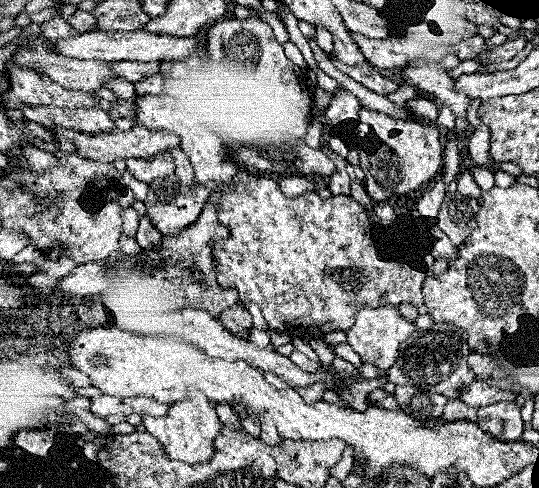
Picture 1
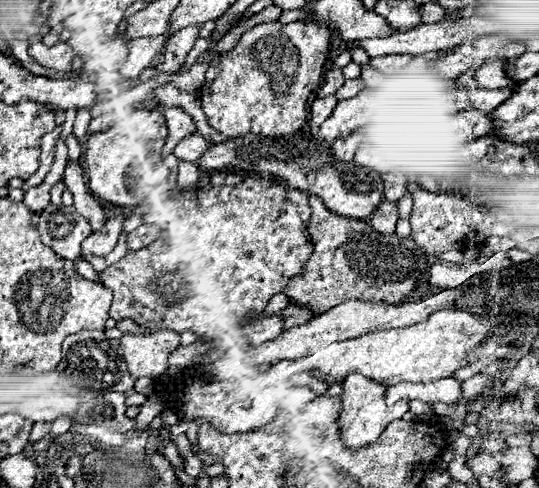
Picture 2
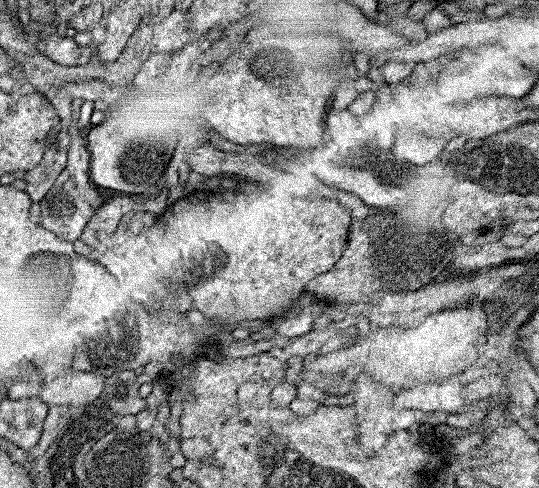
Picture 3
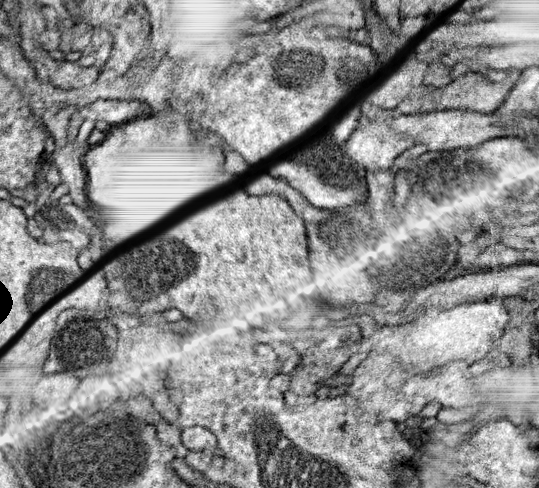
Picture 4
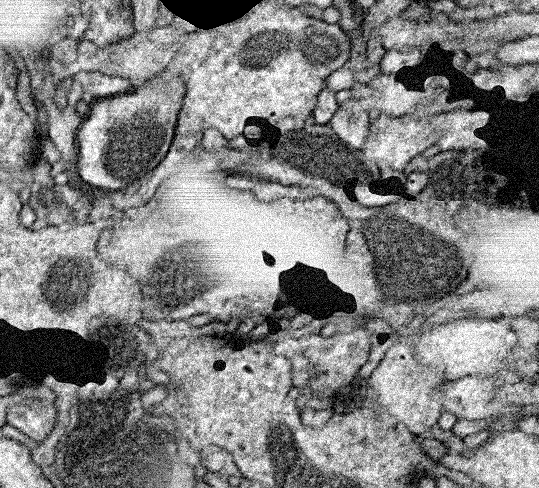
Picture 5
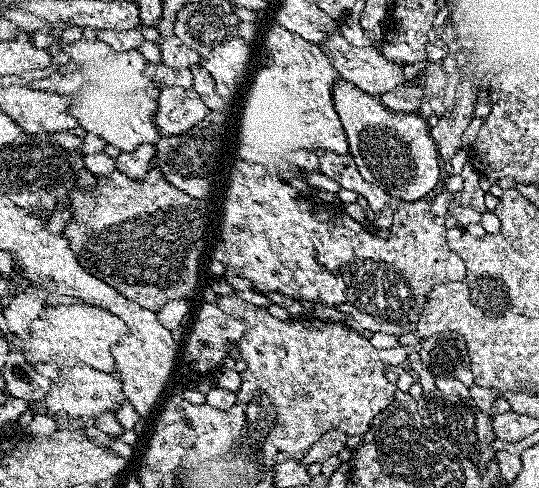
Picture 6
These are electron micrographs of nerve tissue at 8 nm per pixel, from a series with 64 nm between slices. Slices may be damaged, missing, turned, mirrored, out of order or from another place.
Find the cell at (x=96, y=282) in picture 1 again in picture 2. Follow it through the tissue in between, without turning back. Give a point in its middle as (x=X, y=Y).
(x=442, y=275)

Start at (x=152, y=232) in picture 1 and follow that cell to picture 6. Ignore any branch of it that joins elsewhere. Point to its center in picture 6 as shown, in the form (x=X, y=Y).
(x=132, y=165)

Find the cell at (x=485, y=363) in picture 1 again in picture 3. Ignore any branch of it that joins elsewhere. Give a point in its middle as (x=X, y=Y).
(x=58, y=366)

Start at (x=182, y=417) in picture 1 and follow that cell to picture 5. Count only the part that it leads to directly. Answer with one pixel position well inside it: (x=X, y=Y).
(x=403, y=387)

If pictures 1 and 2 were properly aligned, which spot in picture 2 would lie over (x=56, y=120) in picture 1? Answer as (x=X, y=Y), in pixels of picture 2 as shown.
(x=470, y=108)

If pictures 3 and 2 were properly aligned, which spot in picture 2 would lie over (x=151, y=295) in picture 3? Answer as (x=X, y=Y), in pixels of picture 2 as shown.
(x=136, y=320)

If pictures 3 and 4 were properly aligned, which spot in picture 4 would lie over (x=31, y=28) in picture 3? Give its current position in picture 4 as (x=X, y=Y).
(x=34, y=54)

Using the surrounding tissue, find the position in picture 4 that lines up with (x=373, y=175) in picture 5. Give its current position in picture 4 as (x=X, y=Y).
(x=358, y=170)

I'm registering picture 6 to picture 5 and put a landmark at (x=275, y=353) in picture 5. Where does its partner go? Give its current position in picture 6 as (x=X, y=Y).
(x=259, y=329)

